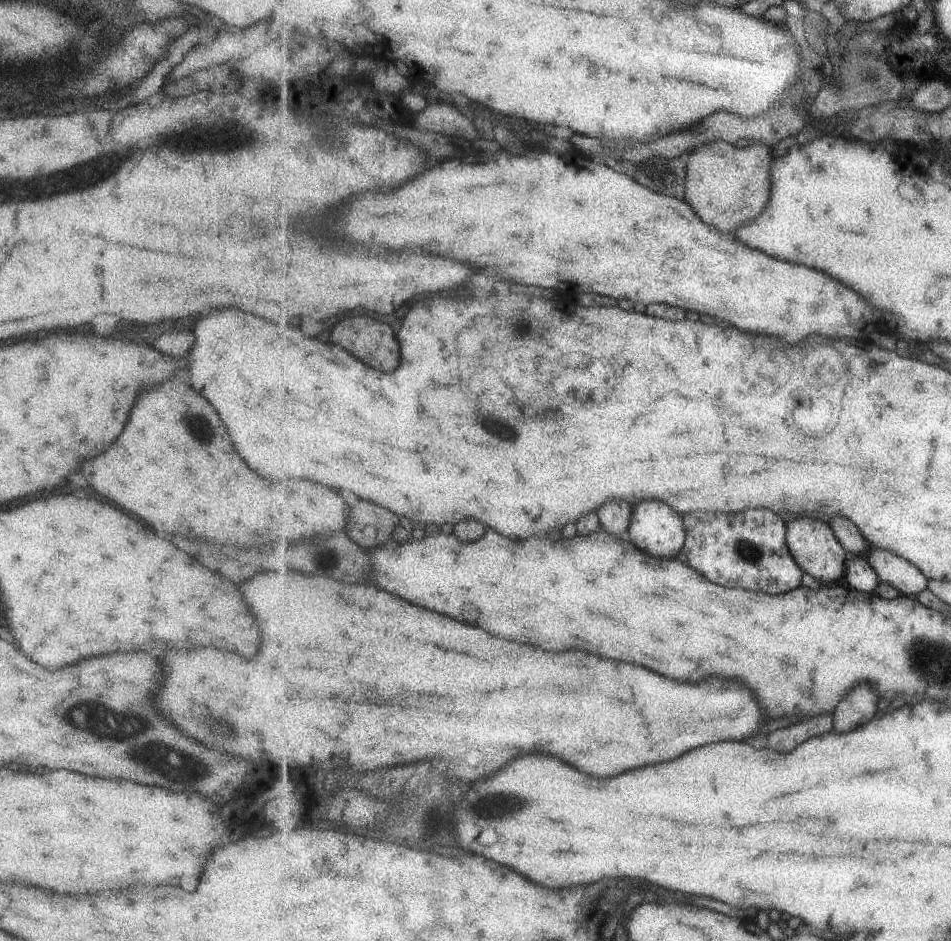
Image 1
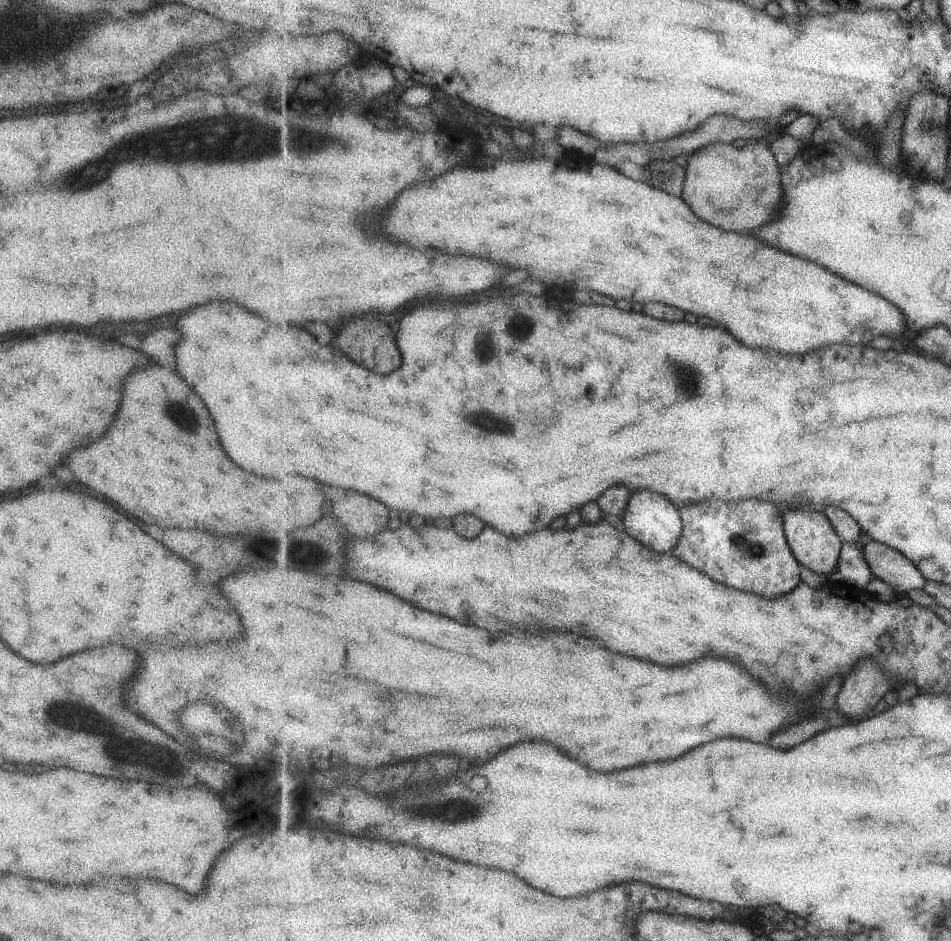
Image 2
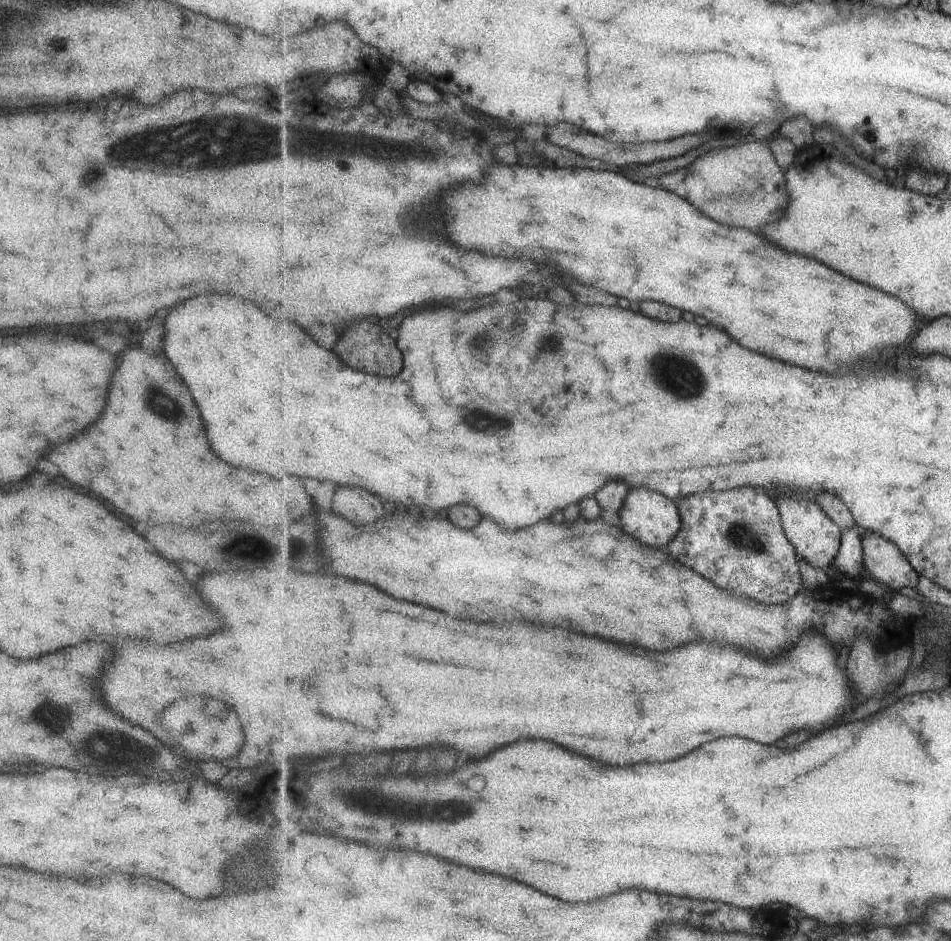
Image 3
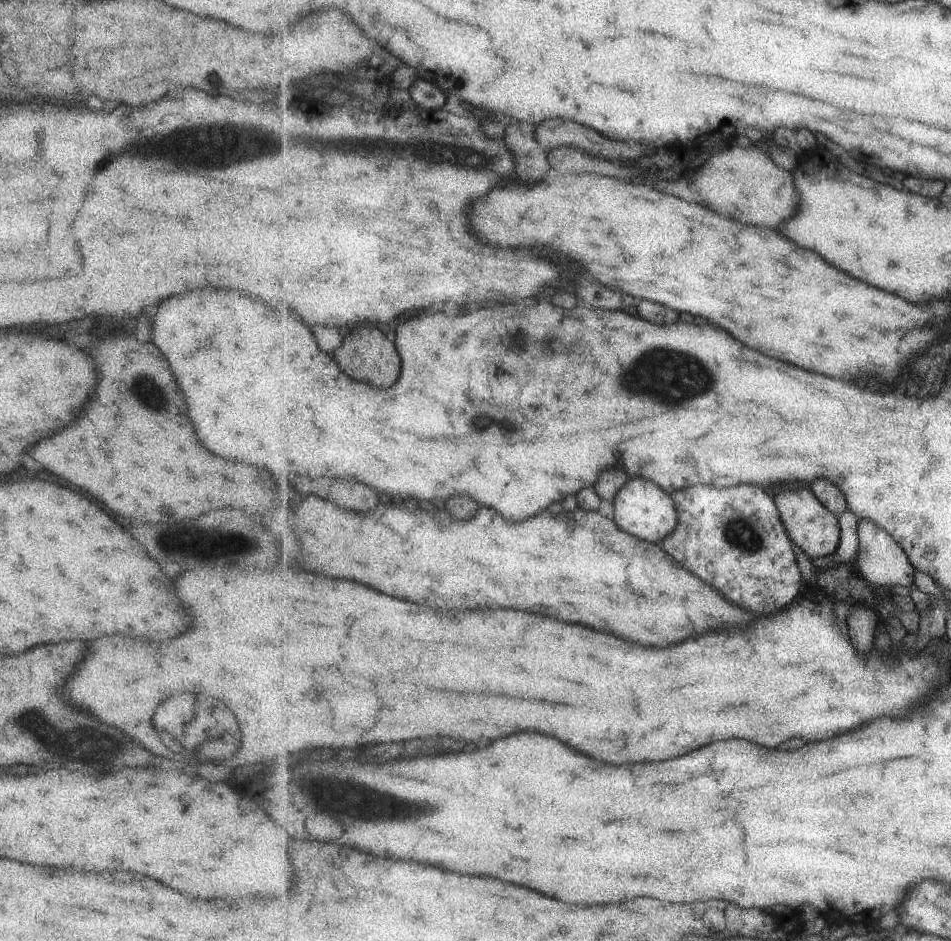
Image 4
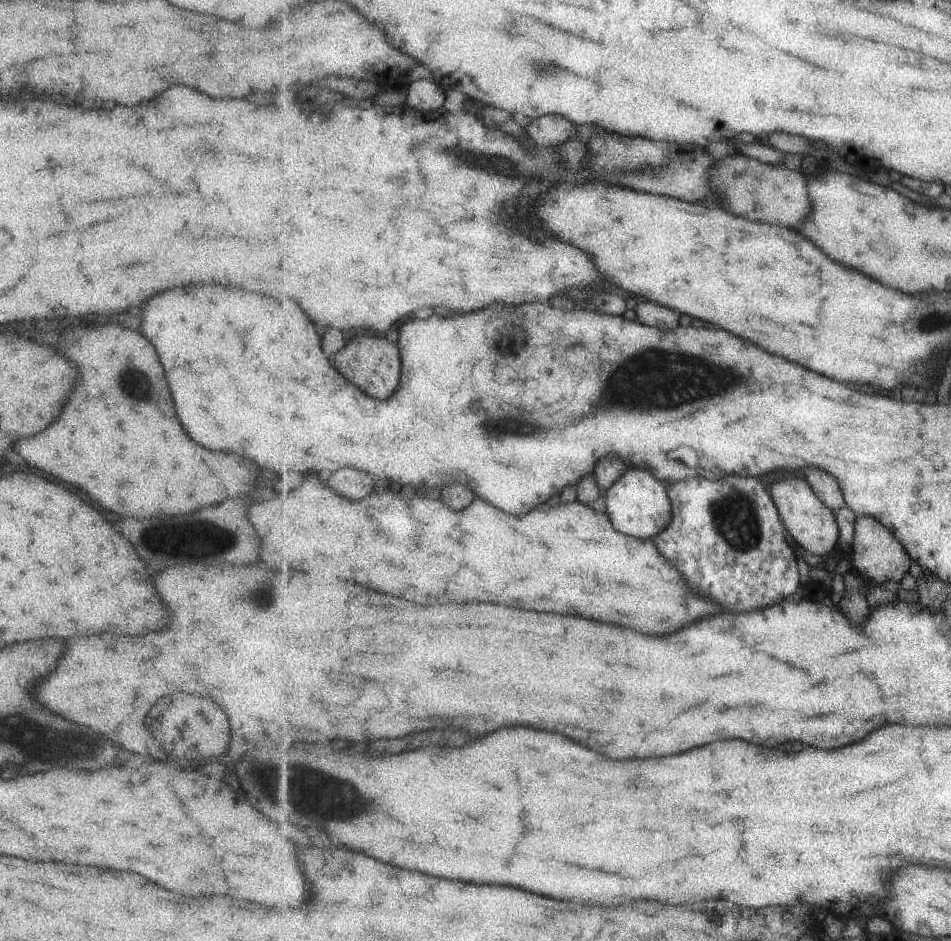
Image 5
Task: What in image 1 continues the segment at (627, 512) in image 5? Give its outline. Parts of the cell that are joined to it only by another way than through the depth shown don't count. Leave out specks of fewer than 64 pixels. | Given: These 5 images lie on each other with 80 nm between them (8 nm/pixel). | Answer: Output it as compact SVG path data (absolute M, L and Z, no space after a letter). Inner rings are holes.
M657 500L635 506L628 531L631 542L659 558L676 558L686 543L684 516Z

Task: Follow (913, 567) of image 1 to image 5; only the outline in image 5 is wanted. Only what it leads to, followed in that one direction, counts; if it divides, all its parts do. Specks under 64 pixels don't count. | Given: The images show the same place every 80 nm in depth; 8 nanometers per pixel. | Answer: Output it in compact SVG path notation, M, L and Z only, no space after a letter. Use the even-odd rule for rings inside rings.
M869 515L857 517L856 535L852 550L847 554L847 558L850 560L852 569L858 570L861 574L868 576L870 580L875 580L883 585L887 580L897 582L903 580L905 574L911 570L911 560L913 560L895 533Z

